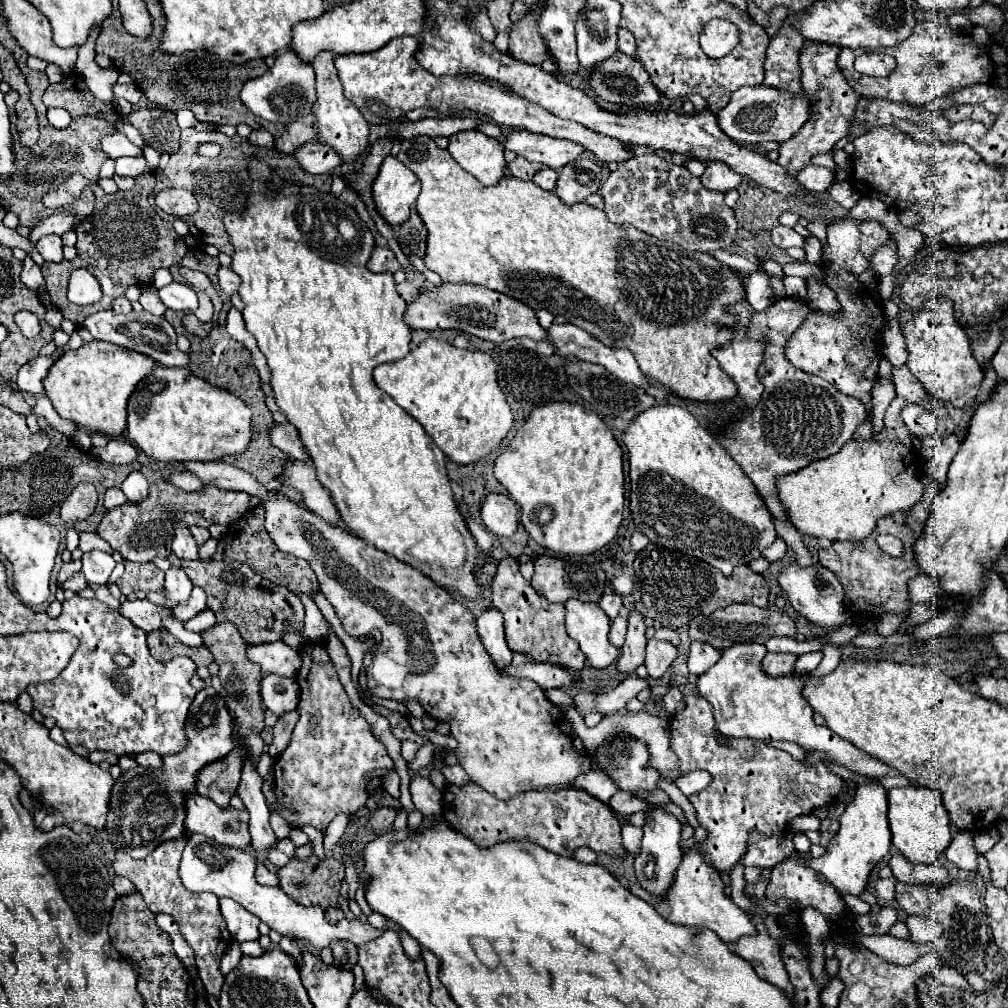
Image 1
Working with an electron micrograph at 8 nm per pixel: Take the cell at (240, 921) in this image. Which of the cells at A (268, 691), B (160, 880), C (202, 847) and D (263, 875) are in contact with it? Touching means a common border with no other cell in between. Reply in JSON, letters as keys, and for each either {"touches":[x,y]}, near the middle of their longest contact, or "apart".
{"A":"apart","B":{"touches":[224,919]},"C":{"touches":[242,905]},"D":"apart"}

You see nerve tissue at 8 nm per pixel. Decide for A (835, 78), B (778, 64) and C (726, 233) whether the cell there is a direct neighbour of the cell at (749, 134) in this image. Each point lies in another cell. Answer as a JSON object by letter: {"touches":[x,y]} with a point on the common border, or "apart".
{"A":{"touches":[805,121]},"B":{"touches":[782,90]},"C":"apart"}

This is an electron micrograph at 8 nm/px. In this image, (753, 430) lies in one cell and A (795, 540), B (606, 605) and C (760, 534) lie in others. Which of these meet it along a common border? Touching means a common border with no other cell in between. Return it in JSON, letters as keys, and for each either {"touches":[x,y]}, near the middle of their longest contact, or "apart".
{"A":{"touches":[777,517]},"B":"apart","C":{"touches":[745,474]}}

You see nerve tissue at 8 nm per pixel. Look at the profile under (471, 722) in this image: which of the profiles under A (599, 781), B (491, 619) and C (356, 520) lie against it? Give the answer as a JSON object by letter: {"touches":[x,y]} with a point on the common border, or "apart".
{"A":{"touches":[580,774]},"B":{"touches":[485,647]},"C":{"touches":[380,549]}}

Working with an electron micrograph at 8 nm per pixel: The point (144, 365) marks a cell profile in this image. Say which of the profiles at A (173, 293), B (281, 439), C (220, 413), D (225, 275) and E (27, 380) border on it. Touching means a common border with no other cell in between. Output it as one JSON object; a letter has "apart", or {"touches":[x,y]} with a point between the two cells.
{"A":"apart","B":"apart","C":{"touches":[129,397]},"D":"apart","E":{"touches":[47,373]}}

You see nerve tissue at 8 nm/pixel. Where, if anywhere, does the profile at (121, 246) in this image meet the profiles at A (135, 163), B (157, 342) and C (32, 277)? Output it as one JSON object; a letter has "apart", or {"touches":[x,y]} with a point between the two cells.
{"A":{"touches":[144,173]},"B":{"touches":[93,313]},"C":{"touches":[43,278]}}

